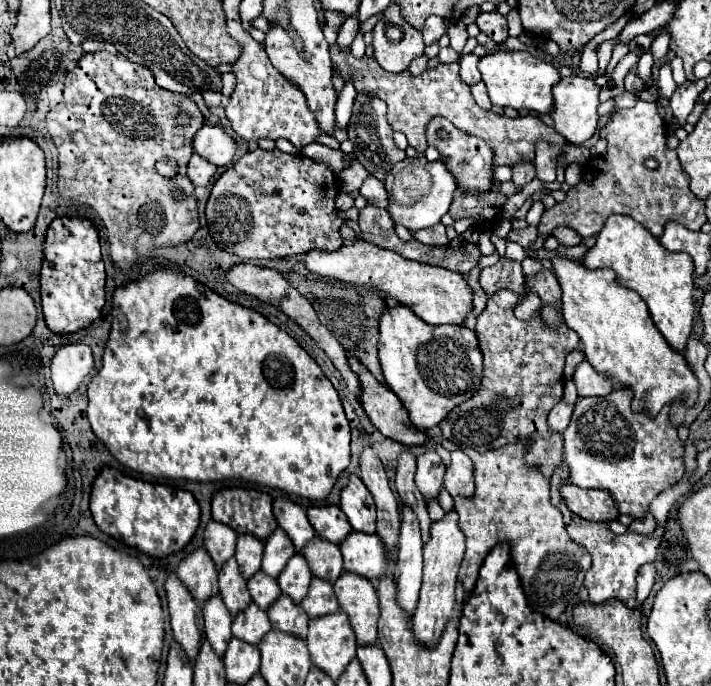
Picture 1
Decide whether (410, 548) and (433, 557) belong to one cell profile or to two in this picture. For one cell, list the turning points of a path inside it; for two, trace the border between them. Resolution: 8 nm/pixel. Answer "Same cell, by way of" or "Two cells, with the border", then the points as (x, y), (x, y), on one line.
Two cells, with the border (411, 616), (414, 614), (414, 611), (418, 606), (419, 592), (422, 586), (423, 543)

